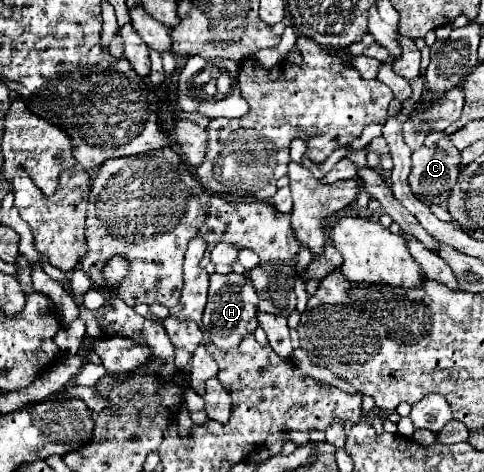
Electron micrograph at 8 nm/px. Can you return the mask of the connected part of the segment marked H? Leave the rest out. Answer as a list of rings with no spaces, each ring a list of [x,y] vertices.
[[[213,274],[209,284],[209,300],[203,314],[203,328],[207,338],[217,350],[235,348],[243,332],[253,332],[257,328],[257,296],[251,288],[251,280],[243,274]]]

